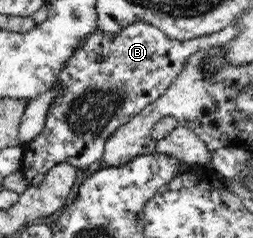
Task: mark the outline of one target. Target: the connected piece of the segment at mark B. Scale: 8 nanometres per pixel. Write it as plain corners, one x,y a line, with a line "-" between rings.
145,22
128,26
114,38
104,37
104,31
98,30
75,51
58,75
57,84
66,85
66,89
51,103
43,131
22,145
20,171
24,173
29,190
38,186
47,171
58,163
65,162
77,168
97,164
104,154
106,139
163,95
178,79
191,56
211,47
224,46
236,31
235,25
228,25
211,35
179,41
169,39
163,31

